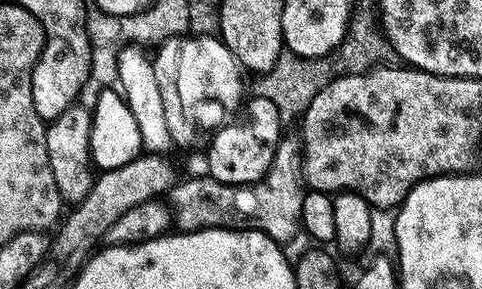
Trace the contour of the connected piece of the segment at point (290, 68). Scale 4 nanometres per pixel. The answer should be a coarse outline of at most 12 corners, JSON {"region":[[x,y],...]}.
{"region":[[368,23],[321,59],[284,49],[262,95],[281,120],[303,116],[328,83],[399,53]]}

